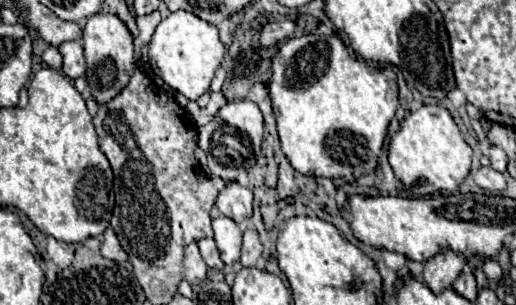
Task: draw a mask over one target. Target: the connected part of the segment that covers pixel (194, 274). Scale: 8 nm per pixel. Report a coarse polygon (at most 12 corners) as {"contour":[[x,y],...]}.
{"contour":[[198,244],[184,254],[184,278],[198,286],[206,278],[208,266]]}

